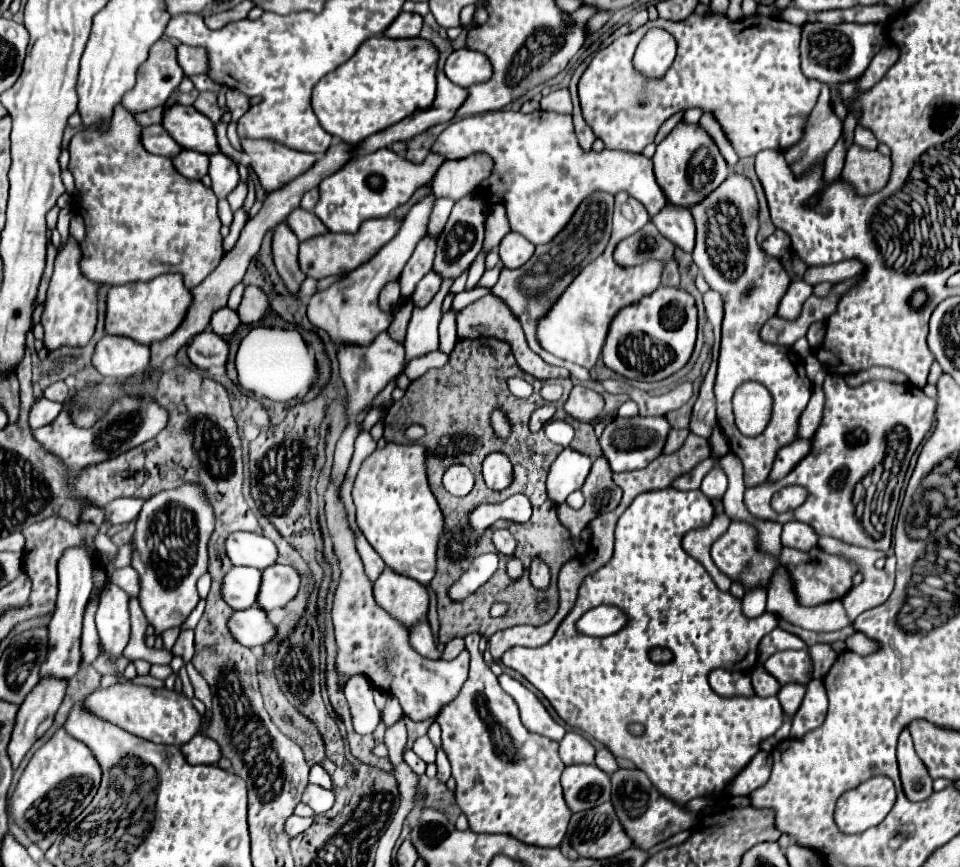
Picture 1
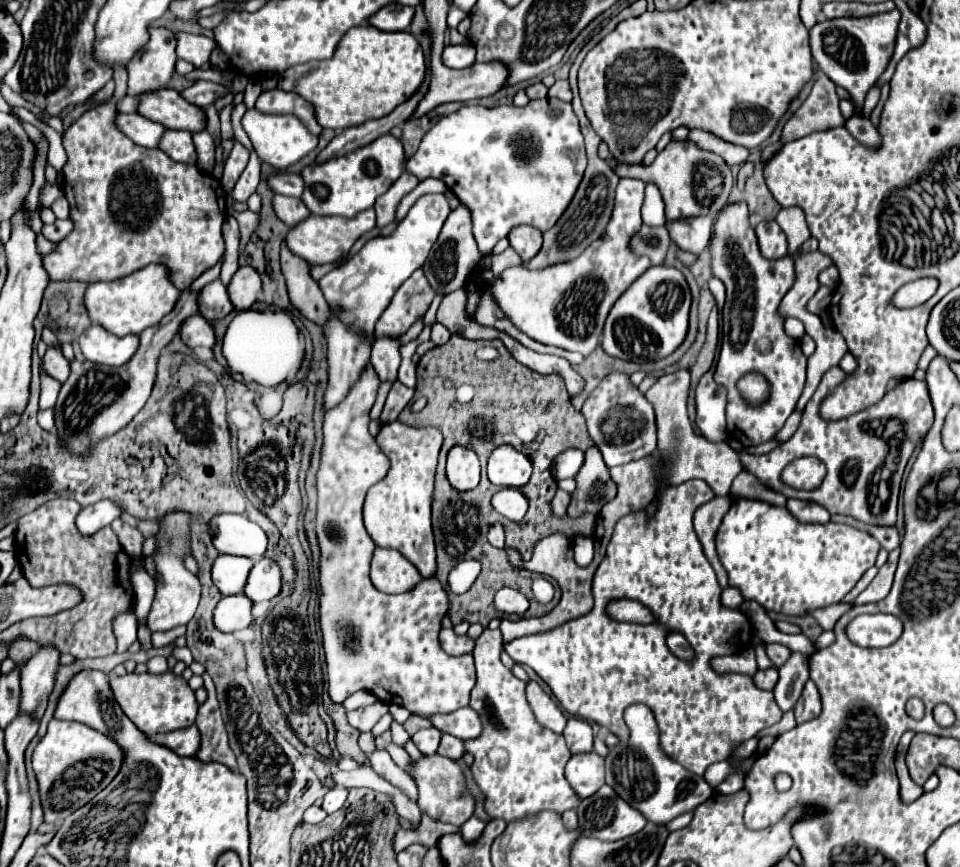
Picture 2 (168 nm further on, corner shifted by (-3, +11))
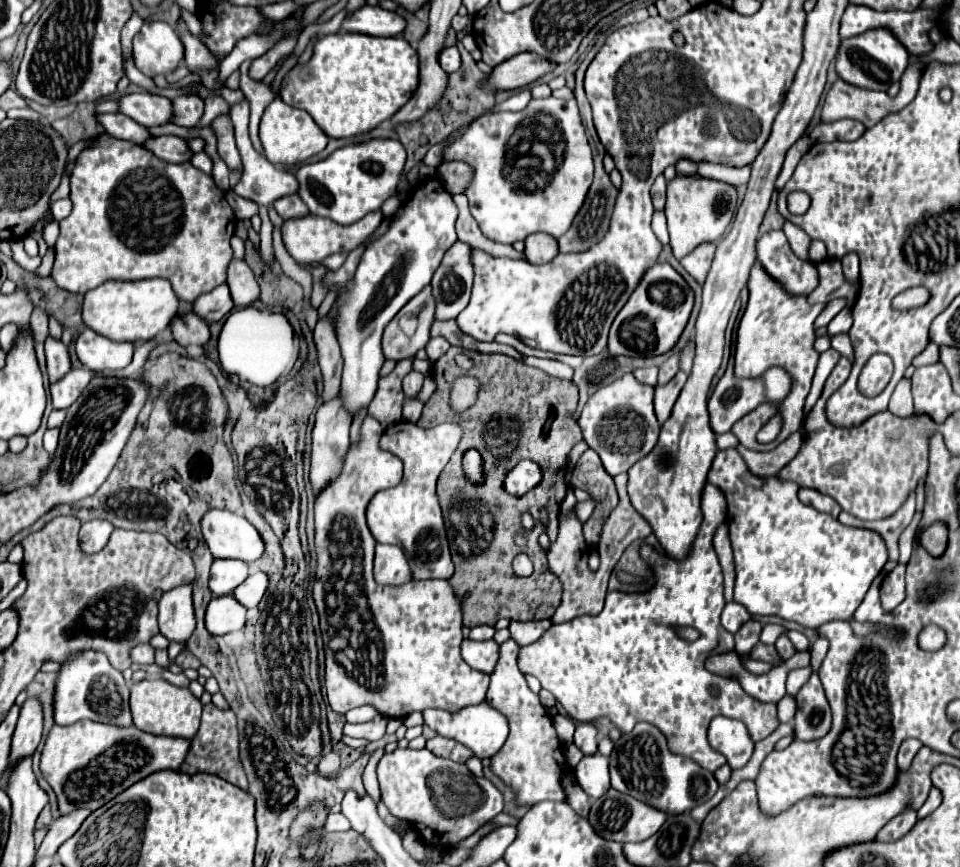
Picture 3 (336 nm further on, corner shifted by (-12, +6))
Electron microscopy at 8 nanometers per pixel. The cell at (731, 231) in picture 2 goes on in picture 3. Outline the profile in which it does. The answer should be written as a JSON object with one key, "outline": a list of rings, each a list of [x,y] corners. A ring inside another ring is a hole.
{"outline":[[[755,262],[755,266],[751,268],[751,276],[749,276],[747,288],[749,288],[749,304],[747,304],[747,310],[745,310],[741,322],[739,322],[739,330],[737,330],[735,376],[739,376],[739,378],[757,378],[769,366],[781,366],[795,378],[793,380],[793,388],[791,388],[789,396],[785,398],[785,402],[781,406],[781,412],[783,412],[783,418],[785,418],[783,430],[771,444],[759,444],[755,436],[761,430],[761,426],[771,416],[775,416],[777,408],[773,404],[761,404],[759,408],[755,408],[751,414],[741,418],[731,428],[731,432],[737,436],[737,440],[745,448],[767,452],[767,450],[773,450],[775,446],[779,446],[781,442],[785,442],[801,426],[805,398],[809,394],[811,380],[813,380],[813,374],[815,374],[815,368],[817,368],[817,360],[819,360],[819,352],[813,348],[813,342],[815,342],[813,322],[815,322],[815,318],[819,316],[825,305],[819,304],[819,312],[813,312],[811,311],[813,308],[807,304],[807,300],[803,296],[791,298],[789,294],[785,294],[785,290],[777,282],[773,282],[765,274],[765,270],[759,266],[759,262]]]}

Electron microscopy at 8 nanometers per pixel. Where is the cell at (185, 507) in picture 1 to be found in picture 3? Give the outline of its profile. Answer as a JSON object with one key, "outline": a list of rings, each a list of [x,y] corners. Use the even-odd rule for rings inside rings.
{"outline":[[[191,584],[165,592],[159,600],[159,630],[171,642],[187,642],[195,630]]]}

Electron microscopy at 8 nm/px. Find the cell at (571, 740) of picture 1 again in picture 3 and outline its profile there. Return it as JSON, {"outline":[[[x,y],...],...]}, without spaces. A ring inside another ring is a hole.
{"outline":[[[579,722],[575,730],[575,746],[583,750],[583,754],[595,754],[597,752],[597,728],[587,722]]]}

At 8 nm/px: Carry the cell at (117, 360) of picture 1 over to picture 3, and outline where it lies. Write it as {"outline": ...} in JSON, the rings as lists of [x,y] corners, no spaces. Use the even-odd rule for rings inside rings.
{"outline":[[[85,328],[75,340],[75,352],[79,362],[93,370],[119,370],[125,368],[133,358],[133,344],[129,342],[113,342],[97,332]]]}

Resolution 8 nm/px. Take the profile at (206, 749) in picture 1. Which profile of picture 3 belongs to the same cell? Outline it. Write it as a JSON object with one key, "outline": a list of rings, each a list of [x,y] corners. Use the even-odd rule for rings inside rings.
{"outline":[[[93,720],[53,726],[41,752],[41,774],[59,800],[59,812],[75,808],[97,810],[117,794],[159,770],[177,770],[187,756],[189,740],[155,736],[135,726],[111,726]],[[75,776],[75,778],[73,778]]]}

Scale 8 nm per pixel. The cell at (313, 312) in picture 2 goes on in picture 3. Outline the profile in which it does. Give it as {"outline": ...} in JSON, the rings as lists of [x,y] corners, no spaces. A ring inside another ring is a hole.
{"outline":[[[329,316],[317,322],[313,340],[317,346],[317,362],[323,372],[323,402],[329,402],[339,394],[339,382],[343,370],[343,358],[341,358],[337,334],[331,328]]]}

